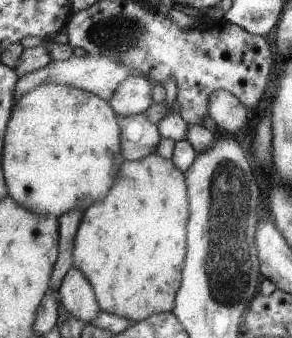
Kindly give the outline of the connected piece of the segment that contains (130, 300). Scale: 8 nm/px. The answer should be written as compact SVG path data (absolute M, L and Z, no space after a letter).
M152 153L139 161L125 161L119 169L119 177L115 177L111 193L83 213L73 243L73 266L87 277L100 309L135 322L156 313L172 312L175 296L182 285L187 255L185 233L189 221L186 175L172 159Z

